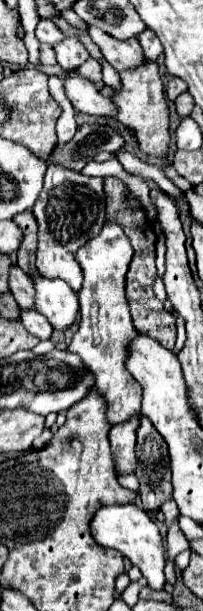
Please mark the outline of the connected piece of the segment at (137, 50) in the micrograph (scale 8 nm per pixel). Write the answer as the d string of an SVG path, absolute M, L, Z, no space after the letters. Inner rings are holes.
M85 24L85 26L87 26L87 32L89 32L91 40L99 46L105 60L117 72L127 70L127 68L135 68L145 60L143 50L141 50L141 46L139 46L139 42L135 38L115 40L113 36L107 36L105 32L99 32L99 28L91 28L91 24Z

